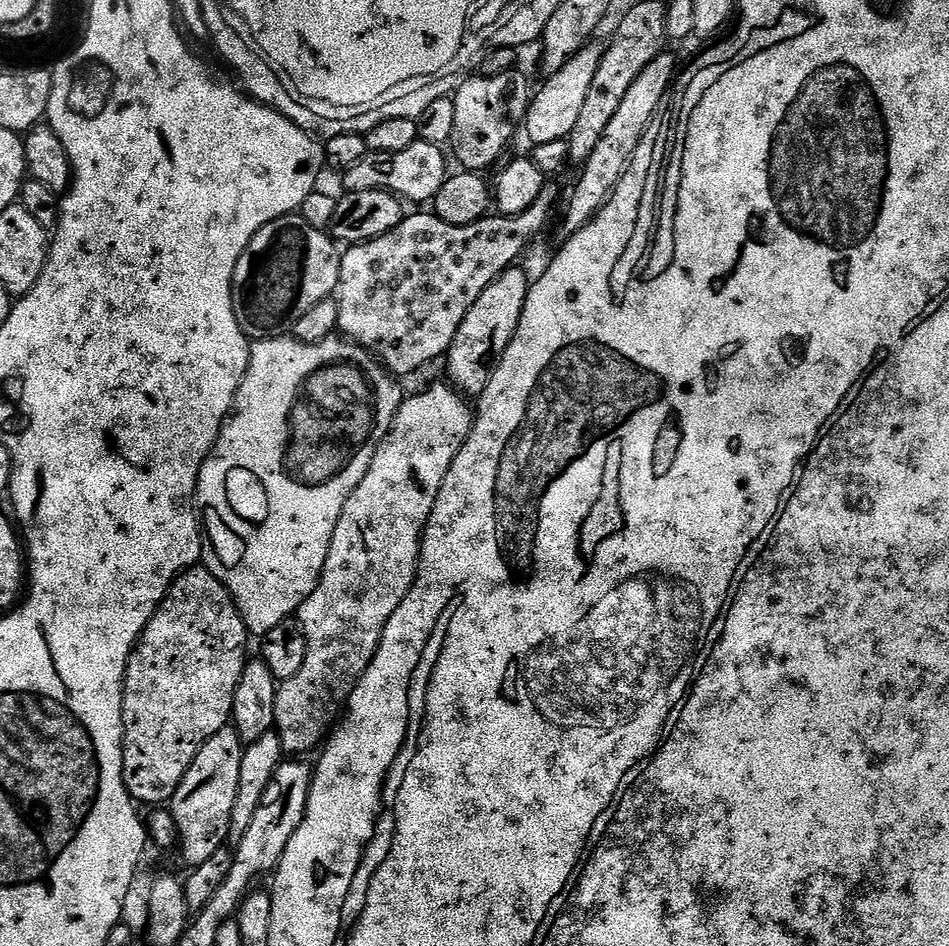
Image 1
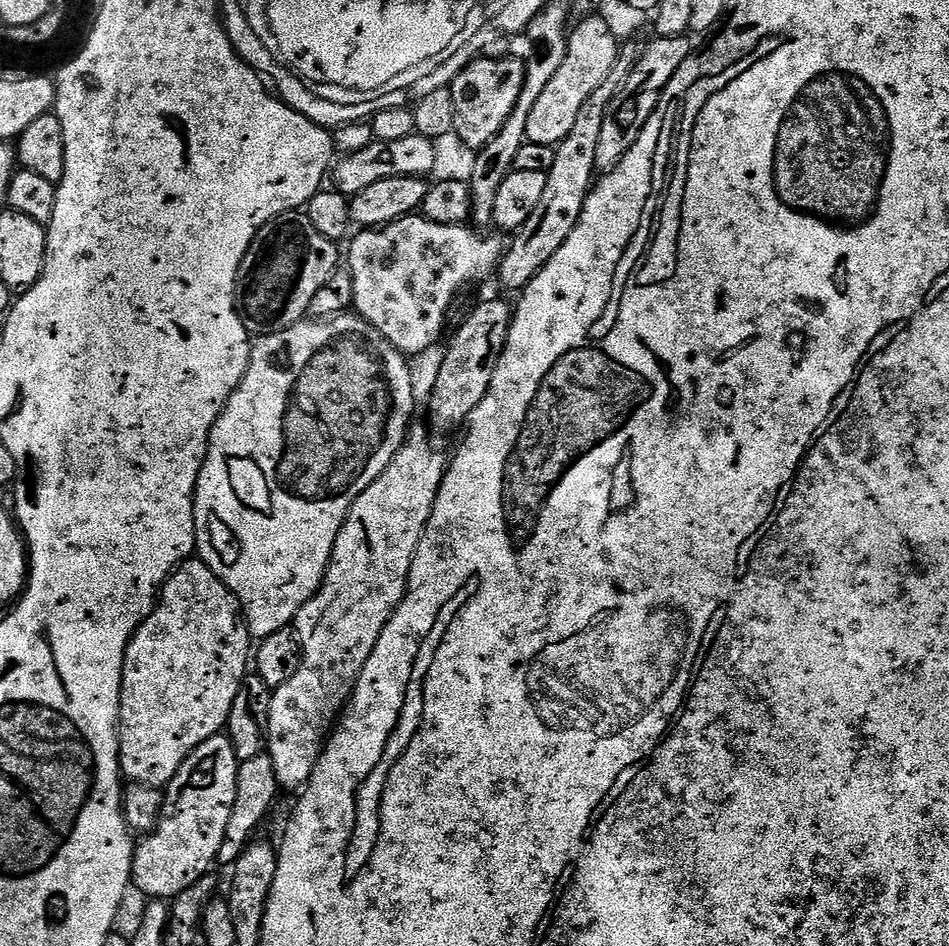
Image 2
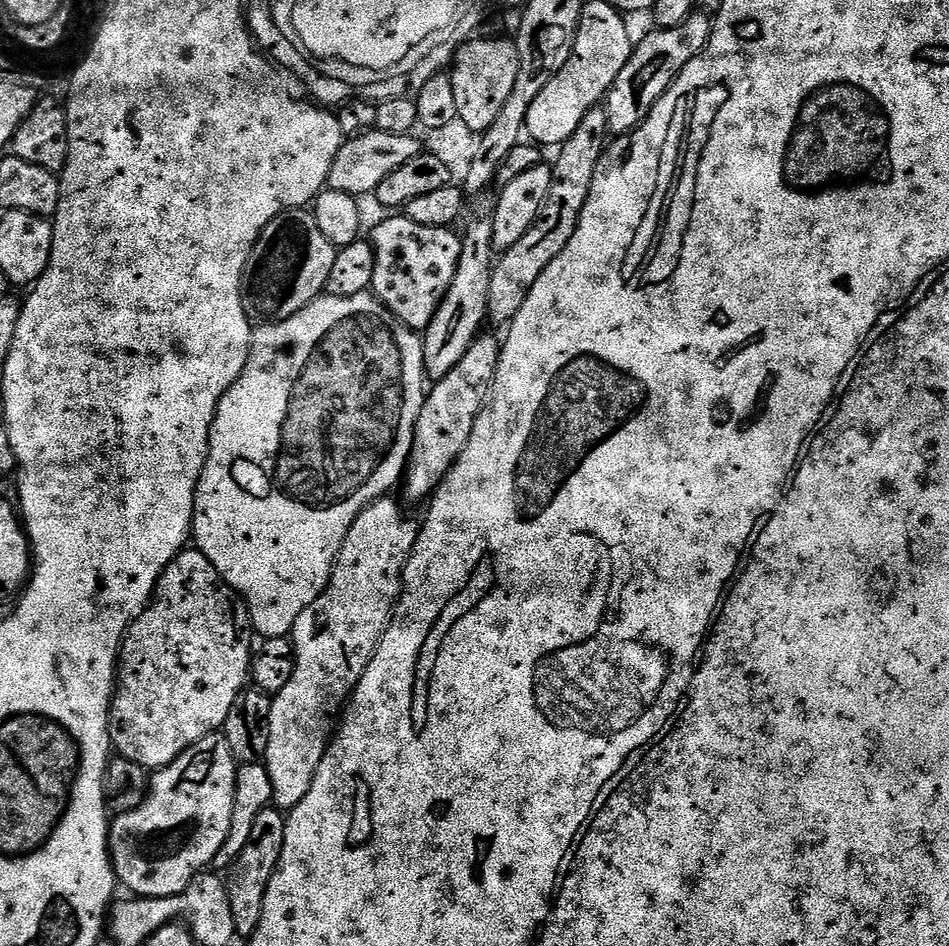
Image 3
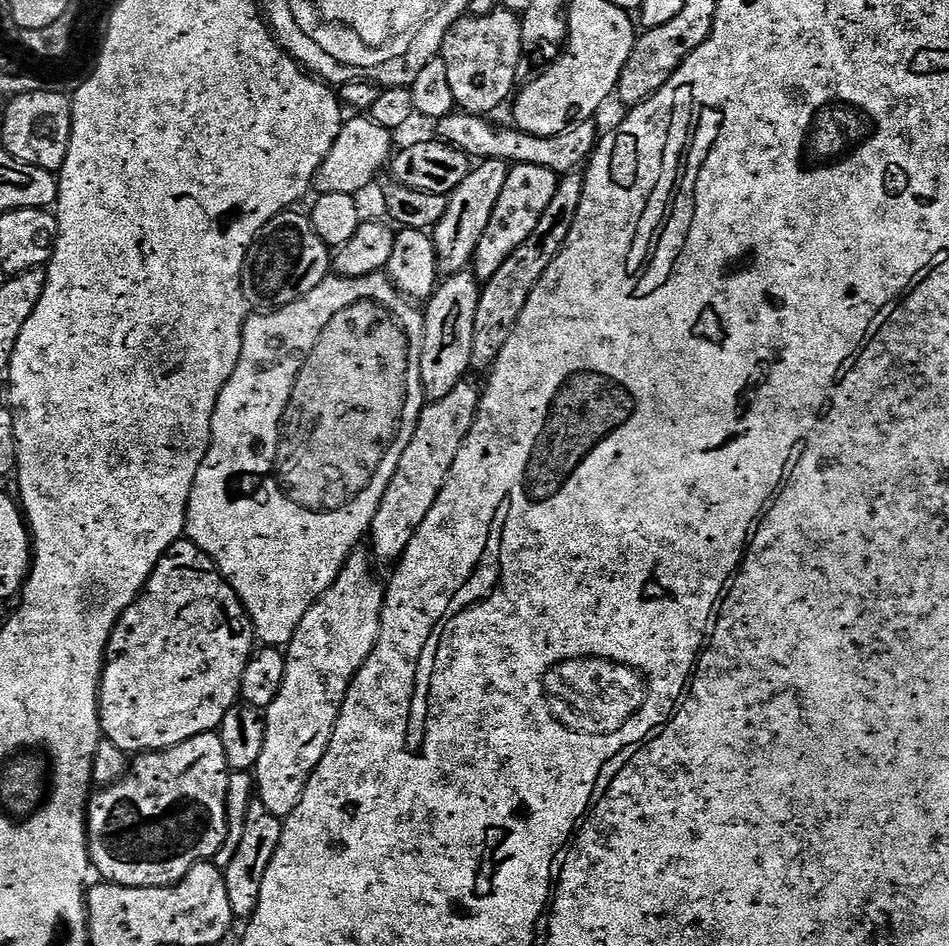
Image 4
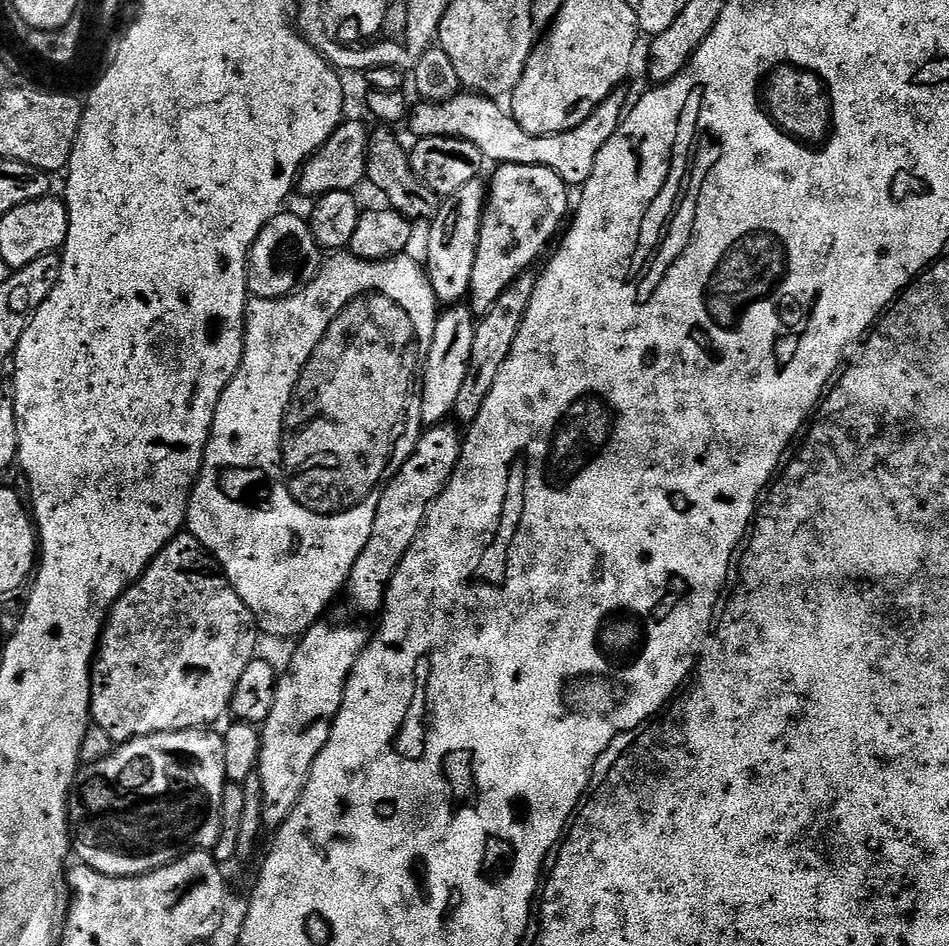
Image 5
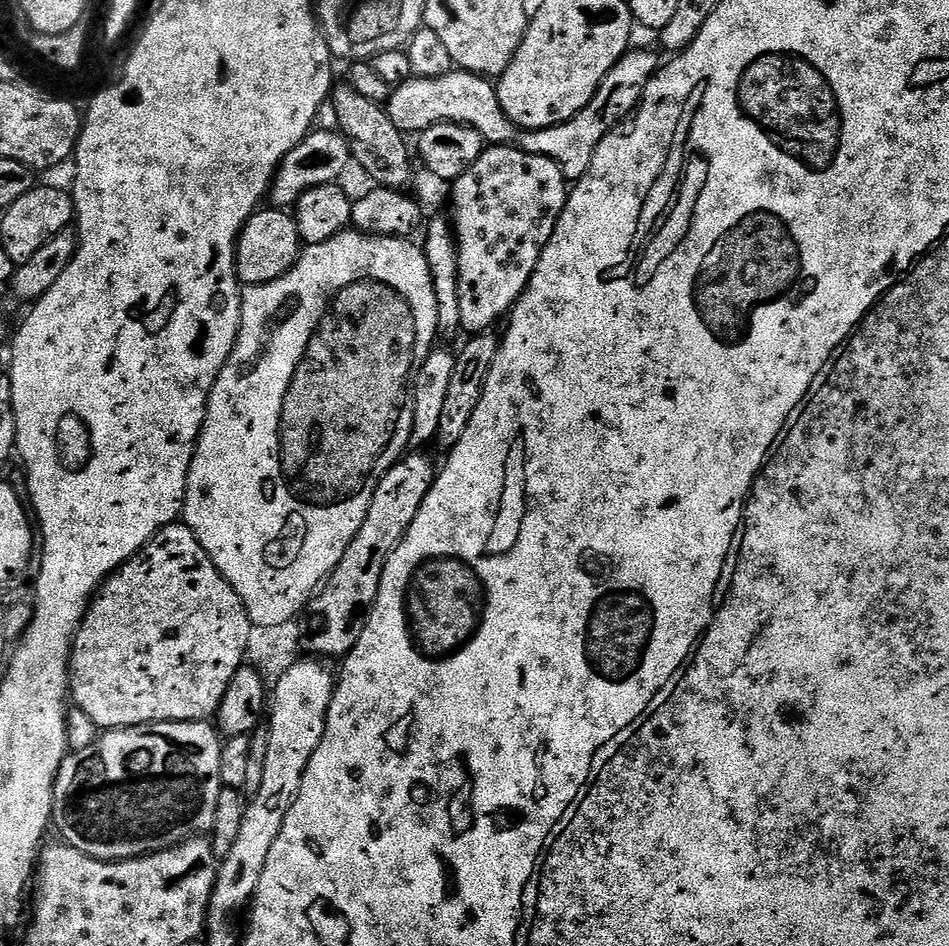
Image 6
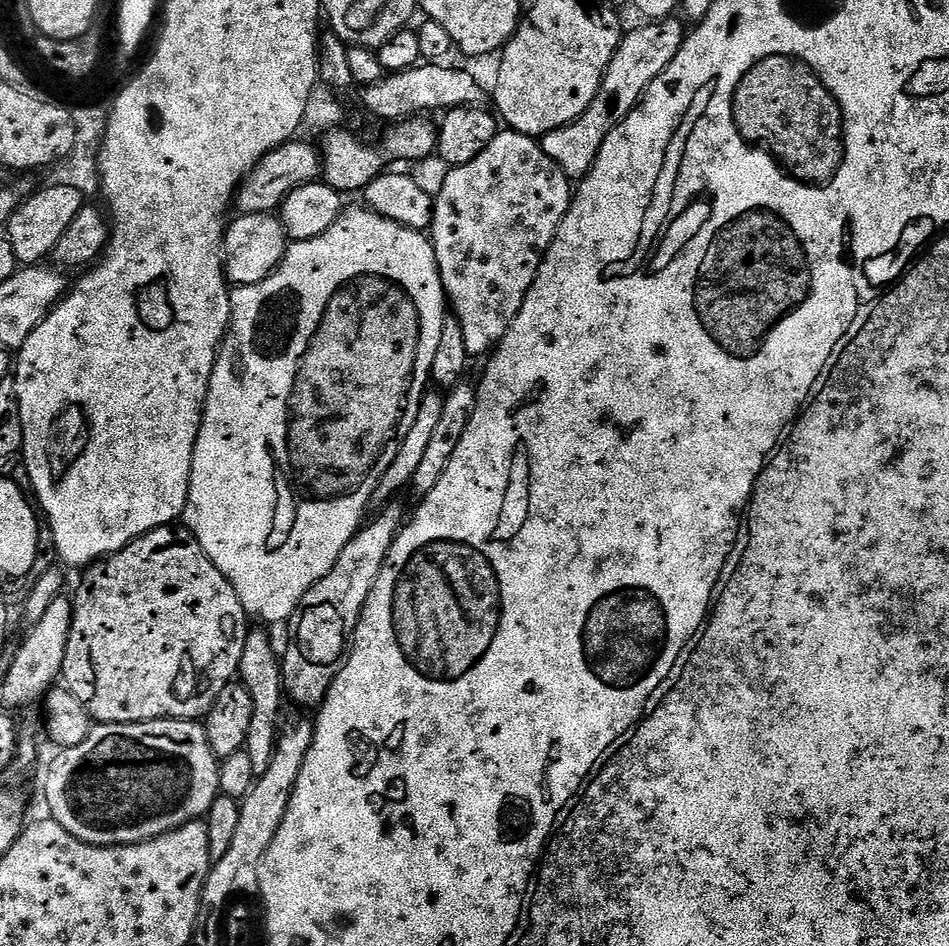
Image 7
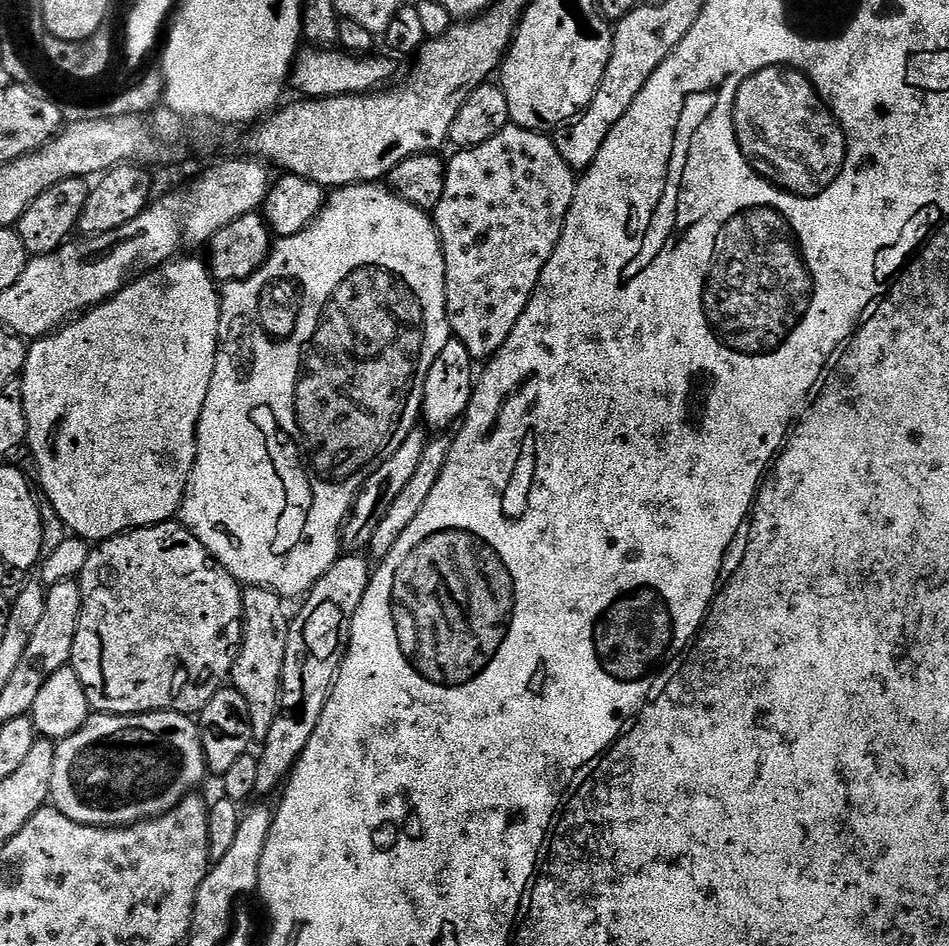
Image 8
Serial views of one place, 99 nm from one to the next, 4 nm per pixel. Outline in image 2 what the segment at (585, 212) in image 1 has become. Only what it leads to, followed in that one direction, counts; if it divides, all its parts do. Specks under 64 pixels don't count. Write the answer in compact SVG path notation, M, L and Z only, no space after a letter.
M687 35L659 37L654 39L649 48L645 47L641 51L640 60L634 66L630 78L626 78L626 82L610 102L606 118L602 122L602 134L596 155L596 166L601 173L611 172L616 163L634 146L634 142L638 142L638 138L645 135L670 78L674 78L674 74L678 74L678 66L682 66L682 62L686 62L686 58L693 55L694 47L692 48L688 39Z

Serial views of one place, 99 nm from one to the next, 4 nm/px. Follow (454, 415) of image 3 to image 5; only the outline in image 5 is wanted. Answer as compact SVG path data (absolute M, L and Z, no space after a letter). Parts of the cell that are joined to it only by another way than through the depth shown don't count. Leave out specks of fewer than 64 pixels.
M448 422L425 427L424 433L417 438L416 445L409 450L408 456L399 457L400 465L398 460L391 469L386 483L379 489L378 499L375 501L376 517L372 523L372 533L362 554L358 554L358 562L354 562L348 575L346 597L348 596L348 604L354 611L368 616L371 612L376 614L383 609L384 595L389 582L394 578L406 550L420 533L420 527L428 517L432 503L448 485L452 470L460 458L462 436L455 430L457 431Z

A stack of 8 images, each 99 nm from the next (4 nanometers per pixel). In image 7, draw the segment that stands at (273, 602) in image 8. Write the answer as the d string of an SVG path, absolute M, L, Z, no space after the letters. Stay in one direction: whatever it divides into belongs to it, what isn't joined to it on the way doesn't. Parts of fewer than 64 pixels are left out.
M249 631L246 646L242 650L242 662L238 673L239 683L250 694L254 706L254 718L250 718L250 734L246 738L242 751L250 754L250 763L254 774L260 777L266 774L266 769L274 758L276 738L282 727L280 720L280 703L285 703L286 693L282 679L282 660L278 648L272 645L272 640L264 632Z

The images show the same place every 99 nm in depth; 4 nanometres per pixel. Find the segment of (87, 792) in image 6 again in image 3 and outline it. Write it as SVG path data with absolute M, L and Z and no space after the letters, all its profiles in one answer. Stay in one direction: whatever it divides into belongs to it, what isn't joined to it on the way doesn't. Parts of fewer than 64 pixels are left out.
M213 734L202 738L194 746L190 746L175 760L170 762L170 766L159 769L151 777L148 785L148 797L140 803L137 808L129 812L121 812L111 821L108 830L108 850L112 854L112 868L116 871L117 881L129 888L131 895L136 898L166 898L167 896L177 896L186 891L192 885L192 881L201 875L211 865L212 859L222 850L222 842L230 834L230 818L234 810L234 790L236 789L237 760L232 757L232 751L228 745L228 739L222 734Z

